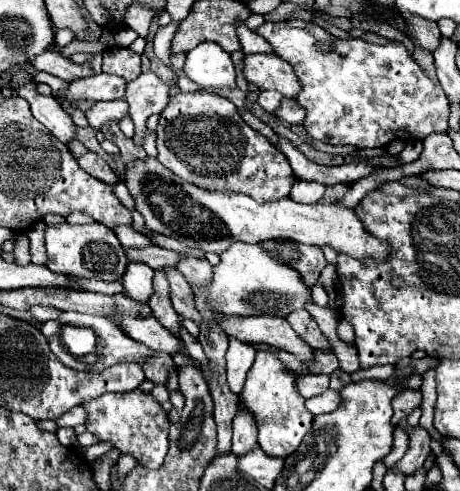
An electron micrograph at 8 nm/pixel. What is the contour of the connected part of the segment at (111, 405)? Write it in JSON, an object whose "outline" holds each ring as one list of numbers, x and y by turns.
{"outline":[[139,389,129,393,107,393,95,401,83,403,89,411,87,417,87,431,95,433,101,441,113,443,113,447,121,449,121,453,133,453,141,465,157,469,161,467,167,455,167,413,149,393,141,393]]}

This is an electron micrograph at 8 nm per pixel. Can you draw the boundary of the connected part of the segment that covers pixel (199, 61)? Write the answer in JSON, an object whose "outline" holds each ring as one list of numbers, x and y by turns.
{"outline":[[205,41,187,53,185,75,203,89,235,89,235,67,217,43]]}

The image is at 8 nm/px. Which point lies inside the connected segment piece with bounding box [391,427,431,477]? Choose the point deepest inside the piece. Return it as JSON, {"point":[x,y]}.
{"point":[414,458]}

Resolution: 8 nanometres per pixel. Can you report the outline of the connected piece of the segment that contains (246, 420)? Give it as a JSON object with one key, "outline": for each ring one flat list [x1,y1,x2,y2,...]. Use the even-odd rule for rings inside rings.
{"outline":[[239,407,233,419,233,453,243,455,257,445,257,421,247,407]]}

